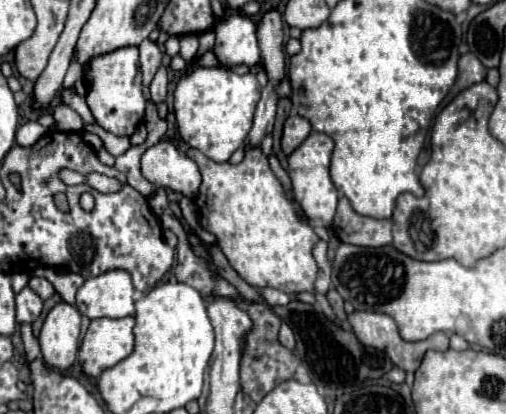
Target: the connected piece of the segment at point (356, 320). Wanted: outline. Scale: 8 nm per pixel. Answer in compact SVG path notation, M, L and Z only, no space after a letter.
M355 311L349 315L349 323L353 325L353 331L355 335L359 337L359 341L363 345L369 345L369 347L375 347L383 353L389 355L389 359L403 371L415 371L419 365L421 365L421 359L423 355L433 349L433 351L447 351L449 349L449 337L445 333L433 333L427 341L417 341L417 343L409 343L409 341L403 341L401 335L399 335L399 329L397 329L397 323L393 321L393 317L385 315L385 313L373 313L373 311Z

